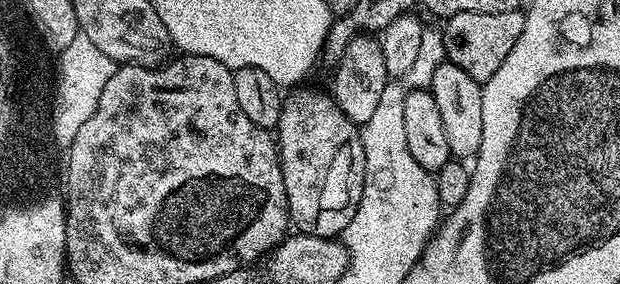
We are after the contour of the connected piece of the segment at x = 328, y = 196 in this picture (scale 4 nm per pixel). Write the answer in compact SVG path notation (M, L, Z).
M306 86L295 87L283 99L280 122L276 129L278 158L282 162L290 222L303 236L338 238L348 226L348 222L352 222L364 190L366 159L362 149L362 133L359 125L353 124L344 114L344 110L340 110L329 91L313 92L312 89L304 87Z

